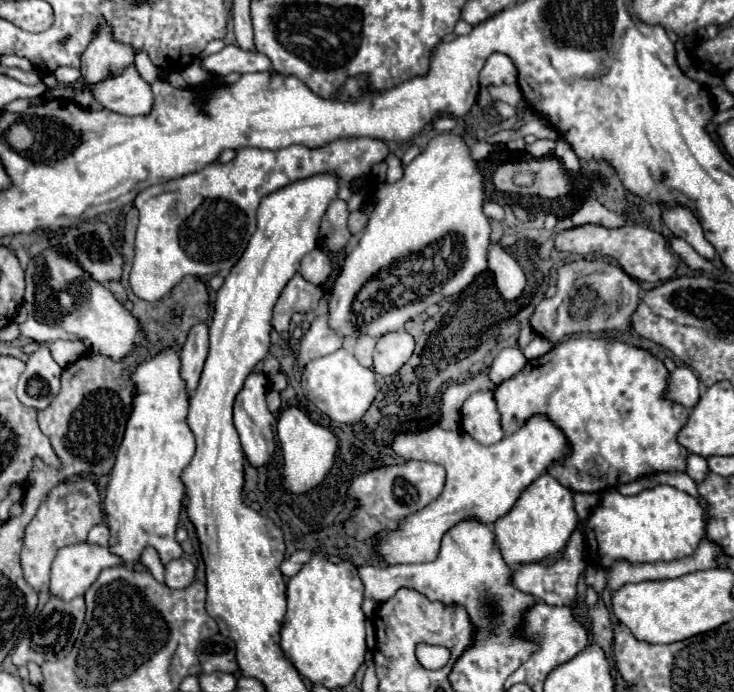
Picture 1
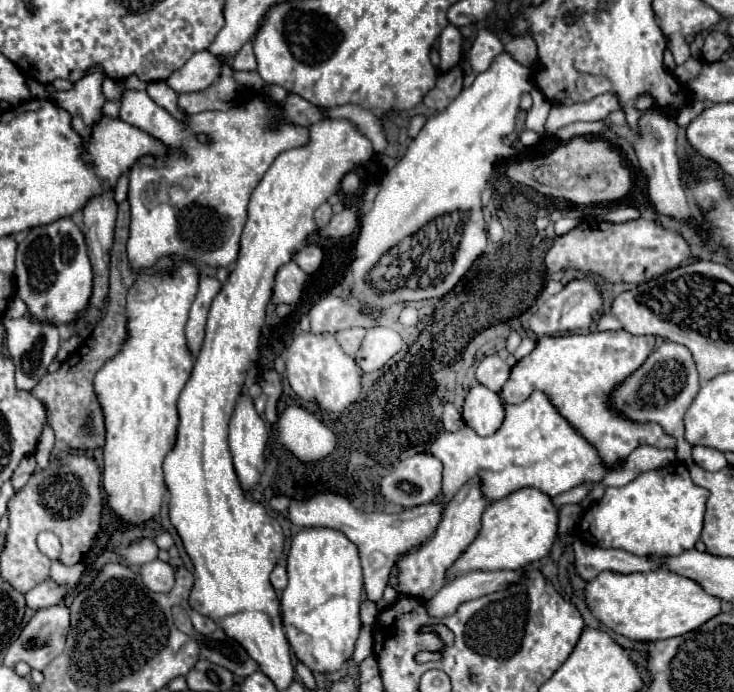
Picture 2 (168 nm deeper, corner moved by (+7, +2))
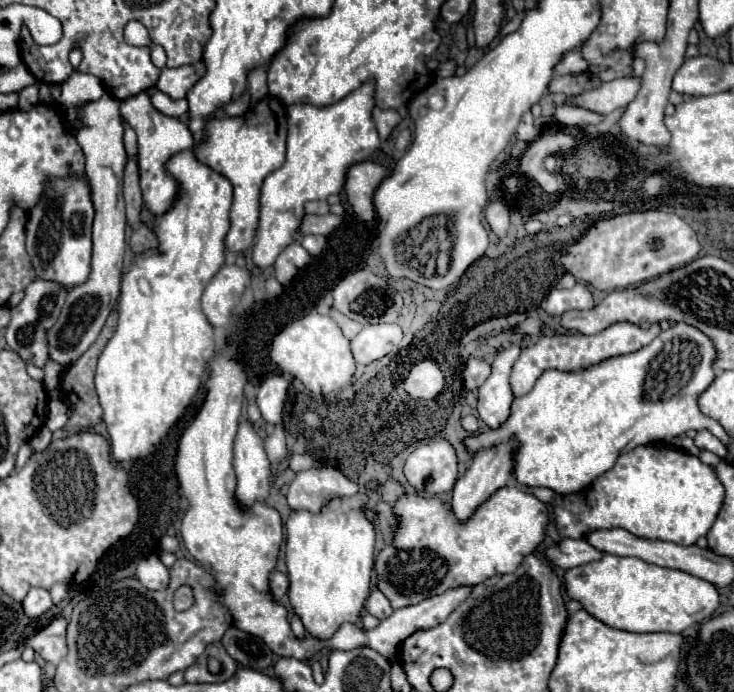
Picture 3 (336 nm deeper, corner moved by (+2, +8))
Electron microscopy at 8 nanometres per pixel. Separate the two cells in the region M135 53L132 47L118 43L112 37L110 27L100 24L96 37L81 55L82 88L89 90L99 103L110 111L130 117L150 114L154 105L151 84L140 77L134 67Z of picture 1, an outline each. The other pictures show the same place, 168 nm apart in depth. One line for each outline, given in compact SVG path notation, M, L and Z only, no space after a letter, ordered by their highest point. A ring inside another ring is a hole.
M100 24L96 37L81 55L82 88L96 85L110 76L119 76L134 64L132 47L118 43L112 37L110 27Z
M133 64L121 75L110 76L88 90L103 108L115 113L135 117L148 115L153 109L151 84L140 77Z

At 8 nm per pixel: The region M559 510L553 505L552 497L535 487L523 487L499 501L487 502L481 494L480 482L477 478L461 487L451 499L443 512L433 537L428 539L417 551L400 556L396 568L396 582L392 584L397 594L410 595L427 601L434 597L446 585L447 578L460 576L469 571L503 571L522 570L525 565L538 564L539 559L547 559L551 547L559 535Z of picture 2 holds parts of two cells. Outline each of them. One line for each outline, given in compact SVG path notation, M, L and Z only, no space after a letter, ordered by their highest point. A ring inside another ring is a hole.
M477 478L461 487L455 497L451 499L443 512L433 537L428 539L417 551L400 556L396 568L396 582L392 584L397 594L410 595L427 601L434 597L446 585L449 568L465 553L467 547L475 541L482 526L482 516L488 505L487 499L481 494L480 482Z
M523 487L499 501L488 502L475 541L448 570L448 576L469 571L522 570L525 565L547 559L559 535L559 510L552 497L535 487Z

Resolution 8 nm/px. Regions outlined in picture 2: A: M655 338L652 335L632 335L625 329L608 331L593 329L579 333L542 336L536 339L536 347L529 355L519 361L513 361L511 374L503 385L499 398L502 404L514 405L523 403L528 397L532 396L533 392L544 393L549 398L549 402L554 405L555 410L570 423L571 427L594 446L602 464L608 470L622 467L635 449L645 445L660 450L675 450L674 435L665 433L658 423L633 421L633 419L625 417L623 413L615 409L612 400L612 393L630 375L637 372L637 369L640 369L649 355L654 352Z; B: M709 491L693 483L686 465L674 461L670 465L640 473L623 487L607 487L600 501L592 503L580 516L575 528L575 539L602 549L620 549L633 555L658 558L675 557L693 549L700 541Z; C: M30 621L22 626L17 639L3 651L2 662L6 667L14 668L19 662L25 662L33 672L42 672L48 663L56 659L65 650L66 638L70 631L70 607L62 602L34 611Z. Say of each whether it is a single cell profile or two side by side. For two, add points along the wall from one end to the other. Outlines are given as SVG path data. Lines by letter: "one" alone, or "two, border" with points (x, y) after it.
A: one
B: one
C: one

